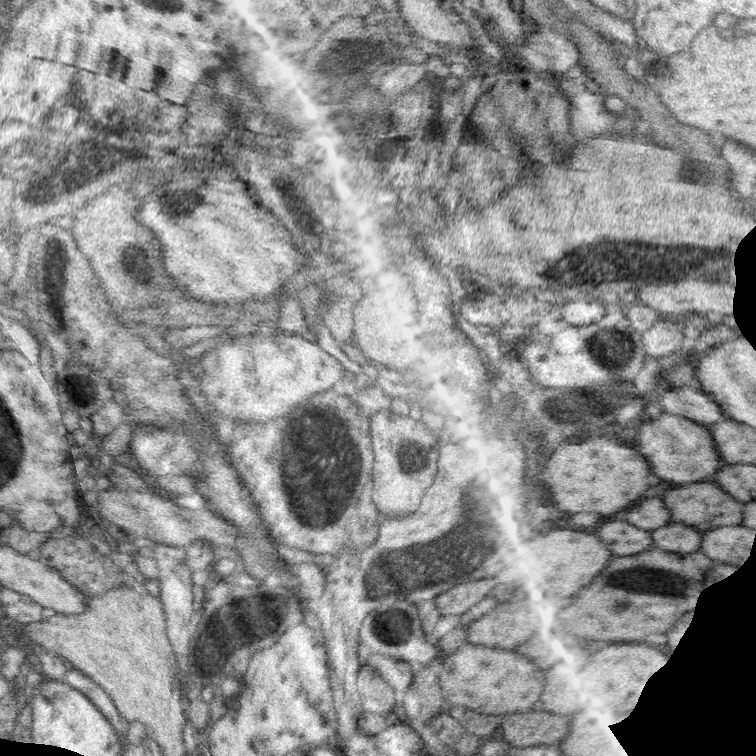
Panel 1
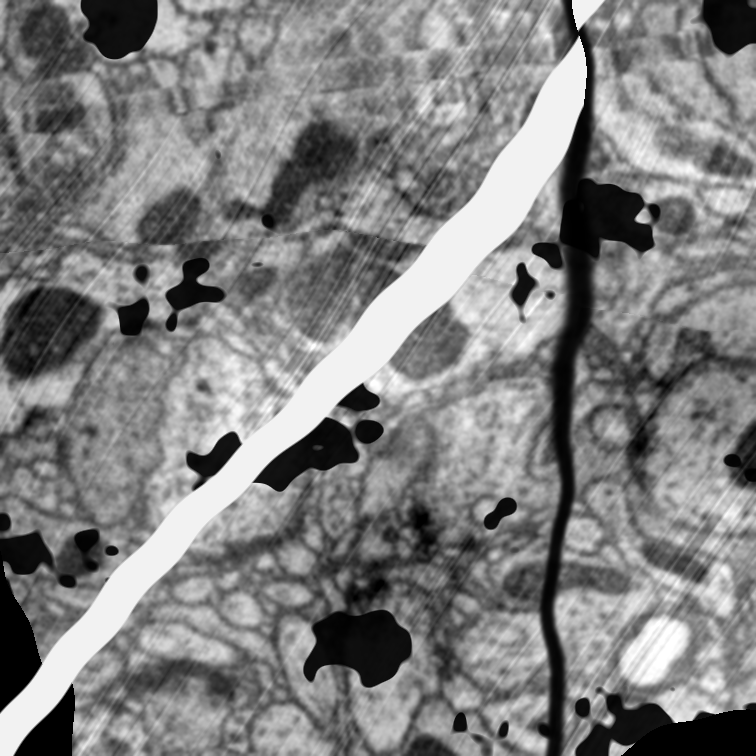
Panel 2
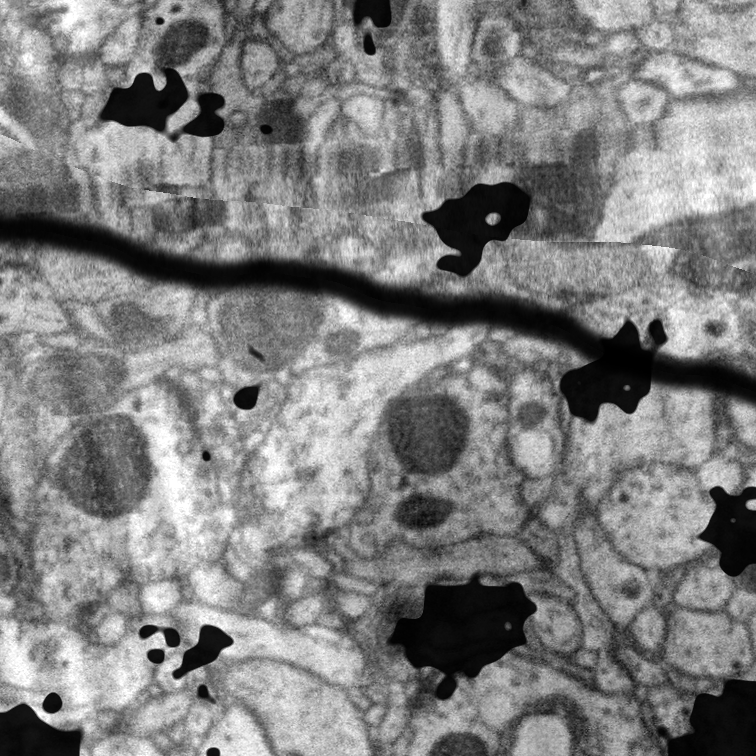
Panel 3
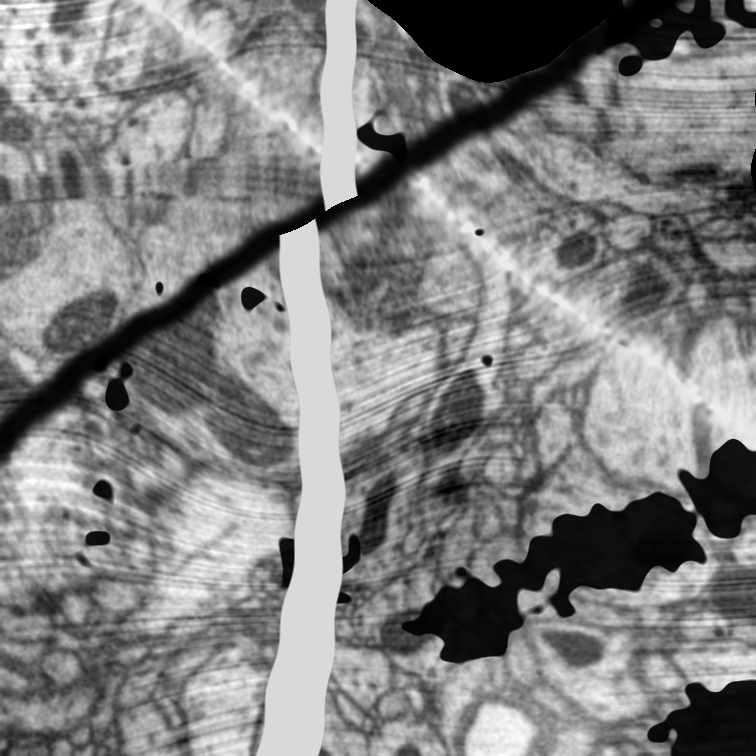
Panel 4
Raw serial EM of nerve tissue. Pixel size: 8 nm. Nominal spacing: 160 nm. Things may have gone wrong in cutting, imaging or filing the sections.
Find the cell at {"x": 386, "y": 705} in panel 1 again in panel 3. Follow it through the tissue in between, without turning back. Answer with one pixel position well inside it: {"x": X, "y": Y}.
{"x": 558, "y": 628}

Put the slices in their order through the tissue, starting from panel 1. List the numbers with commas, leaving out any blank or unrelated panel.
1, 3, 4, 2

